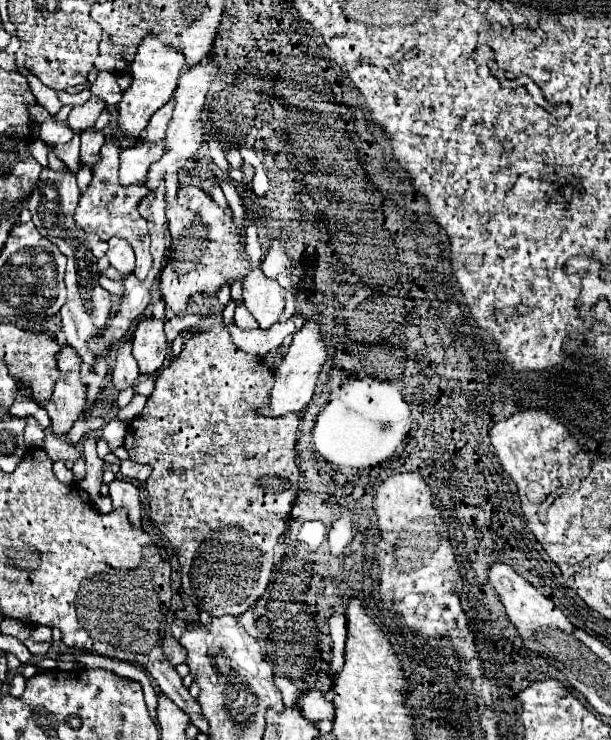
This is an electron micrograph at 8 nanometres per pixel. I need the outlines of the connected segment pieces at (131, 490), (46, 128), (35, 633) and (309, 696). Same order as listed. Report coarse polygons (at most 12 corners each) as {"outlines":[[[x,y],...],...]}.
{"outlines":[[[128,480],[110,484],[114,508],[128,510],[128,522],[142,526],[138,488]],[[44,122],[40,138],[48,144],[70,142],[72,130],[64,122]],[[34,624],[32,638],[38,642],[52,642],[48,626]],[[304,692],[298,700],[310,722],[334,718],[334,704],[322,692]]]}

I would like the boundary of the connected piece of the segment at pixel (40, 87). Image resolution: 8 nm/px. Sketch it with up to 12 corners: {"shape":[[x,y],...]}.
{"shape":[[28,76],[34,96],[50,114],[62,108],[56,92]]}

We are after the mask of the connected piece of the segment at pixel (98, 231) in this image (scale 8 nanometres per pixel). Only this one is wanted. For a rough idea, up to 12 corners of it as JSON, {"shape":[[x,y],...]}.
{"shape":[[106,142],[74,220],[102,240],[128,240],[134,274],[152,270],[144,184],[120,186],[120,148]]}

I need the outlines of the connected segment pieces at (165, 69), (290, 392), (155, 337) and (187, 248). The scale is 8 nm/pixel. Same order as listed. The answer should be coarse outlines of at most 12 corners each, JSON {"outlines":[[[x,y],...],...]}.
{"outlines":[[[156,36],[140,42],[116,106],[124,134],[142,136],[172,98],[184,56]],[[304,324],[280,366],[262,416],[300,412],[312,400],[326,348]],[[164,320],[136,324],[132,354],[154,374],[168,354]],[[204,190],[166,208],[172,254],[160,294],[192,294],[244,278],[240,232]]]}

